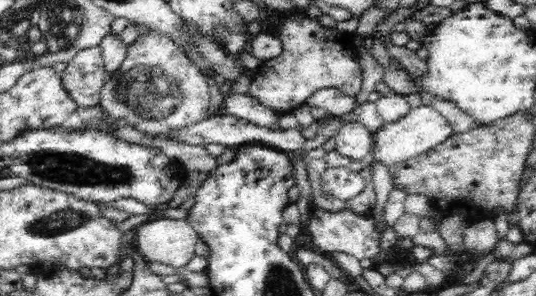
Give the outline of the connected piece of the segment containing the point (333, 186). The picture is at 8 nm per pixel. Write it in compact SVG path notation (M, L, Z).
M331 167L322 174L323 190L343 201L351 200L364 188L365 180L345 167Z

